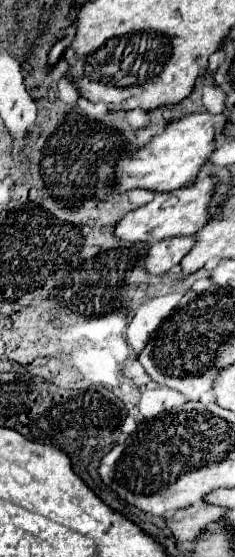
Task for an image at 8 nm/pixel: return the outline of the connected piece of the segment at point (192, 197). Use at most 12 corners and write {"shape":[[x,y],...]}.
{"shape":[[198,177],[126,213],[124,241],[194,235],[216,179]]}

